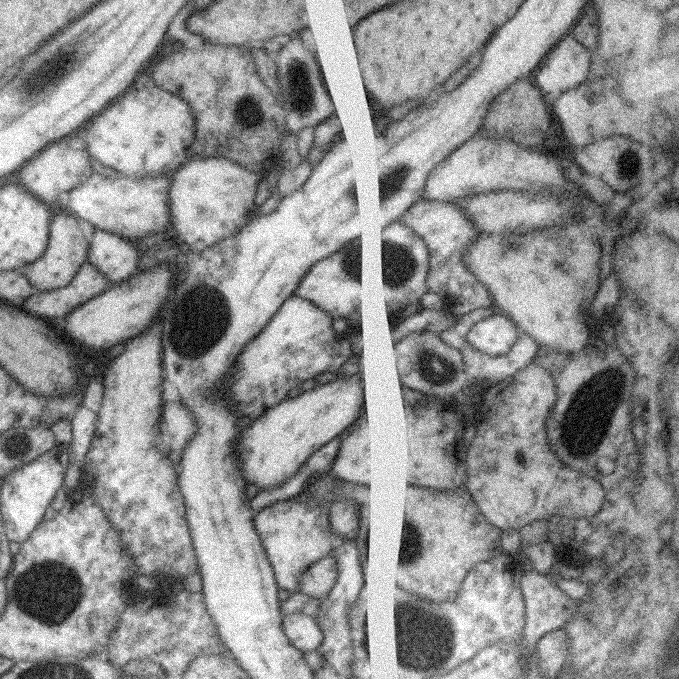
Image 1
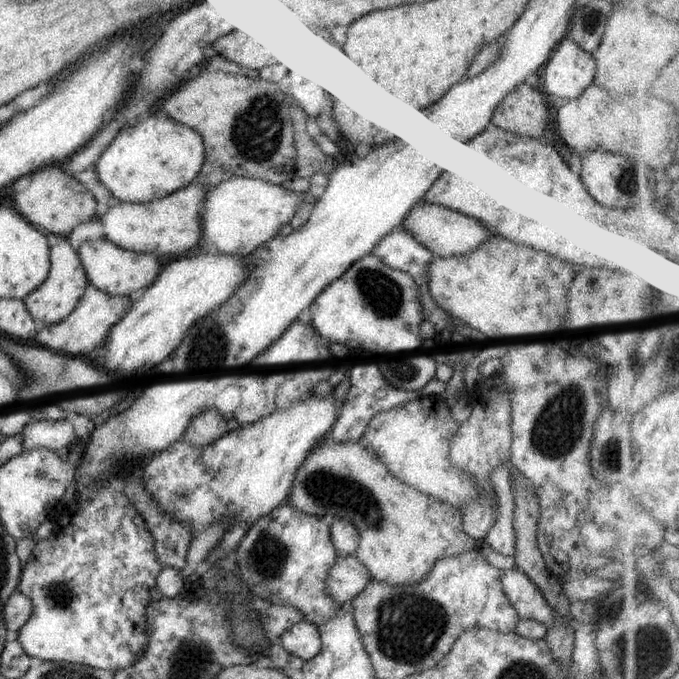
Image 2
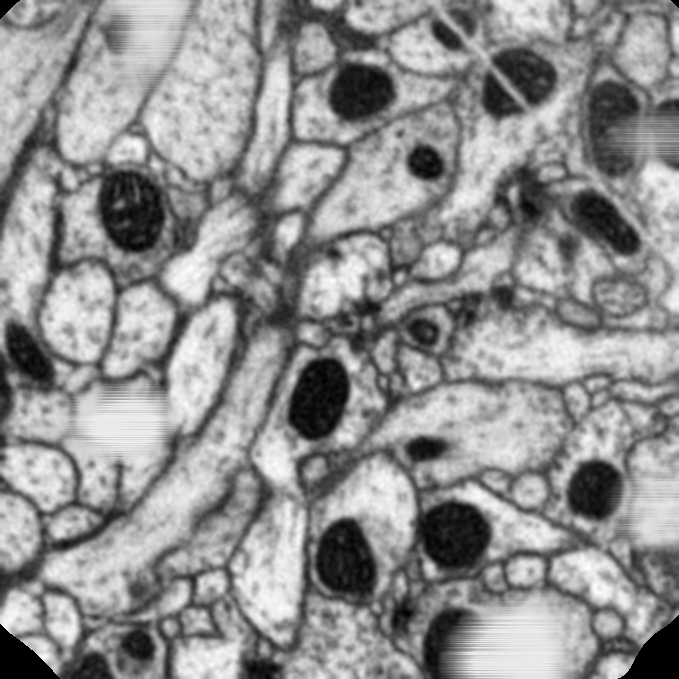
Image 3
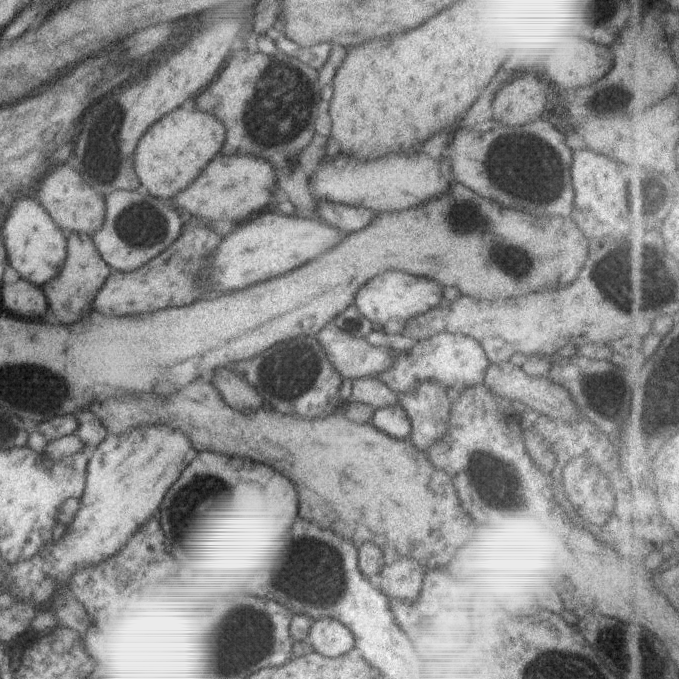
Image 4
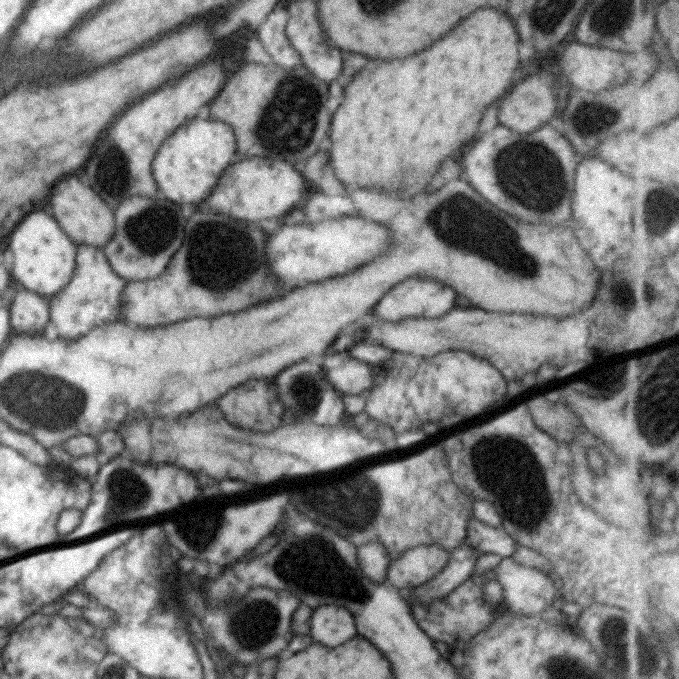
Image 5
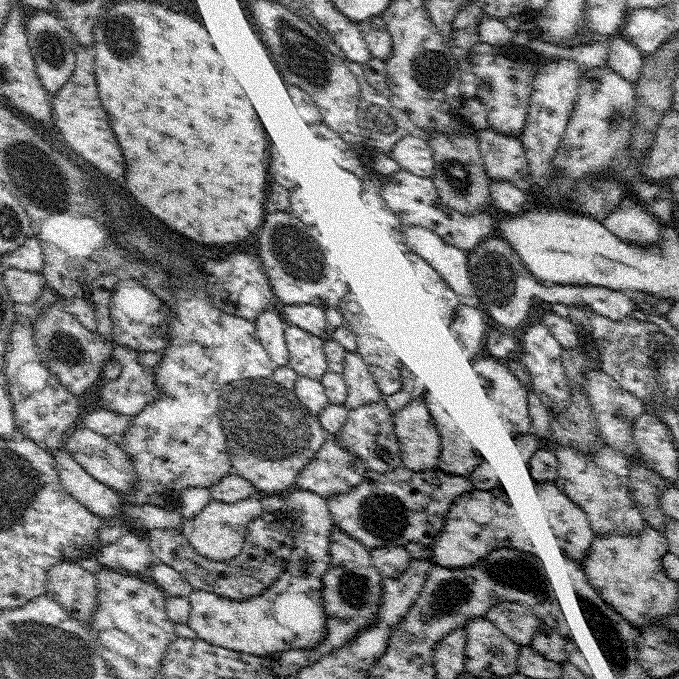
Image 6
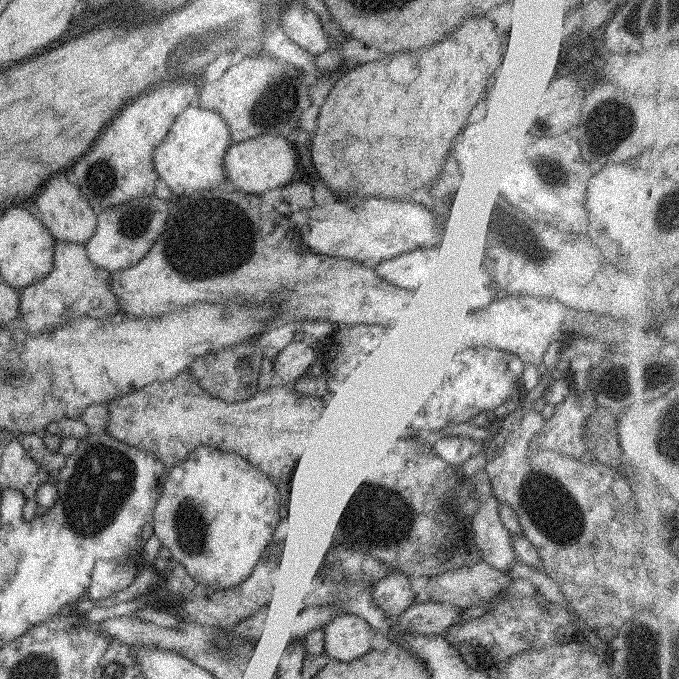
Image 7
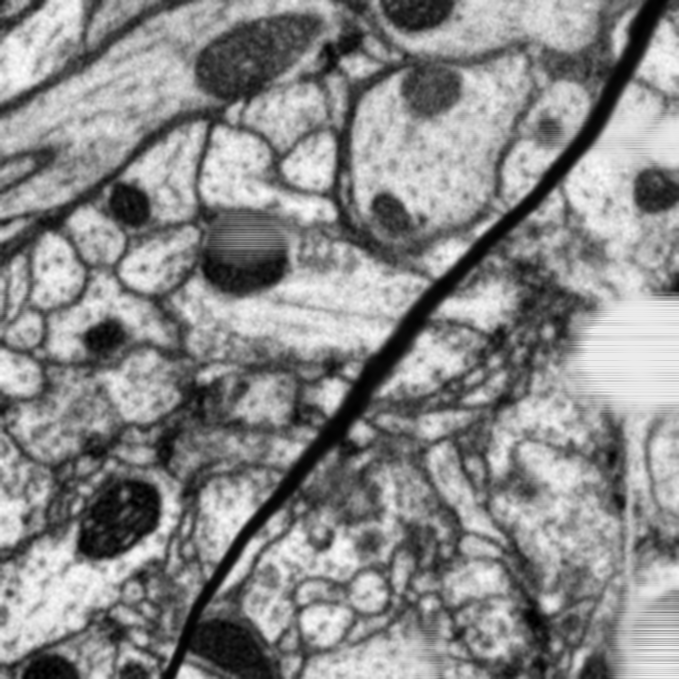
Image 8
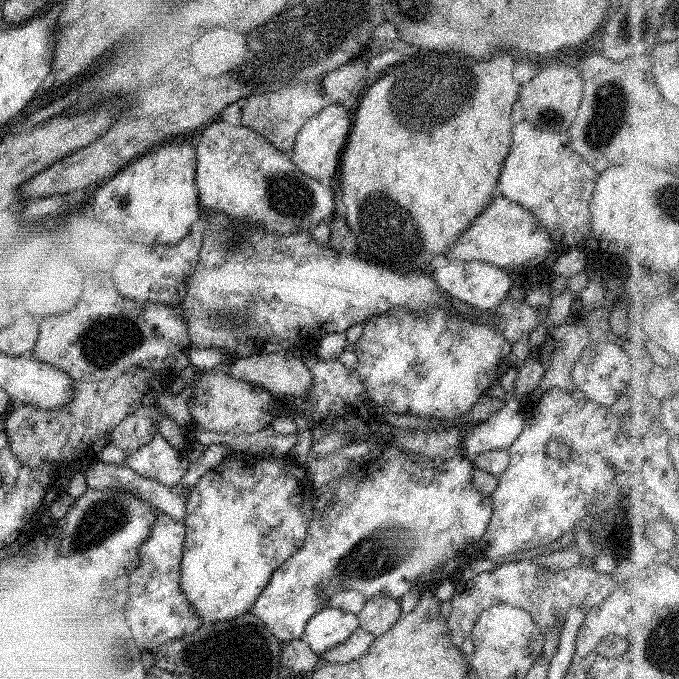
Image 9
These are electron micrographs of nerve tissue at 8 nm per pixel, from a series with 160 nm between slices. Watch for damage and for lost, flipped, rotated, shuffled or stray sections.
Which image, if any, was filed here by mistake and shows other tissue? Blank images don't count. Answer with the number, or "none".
6

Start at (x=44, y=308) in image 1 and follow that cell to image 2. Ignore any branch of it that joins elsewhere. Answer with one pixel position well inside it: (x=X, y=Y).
(x=89, y=327)

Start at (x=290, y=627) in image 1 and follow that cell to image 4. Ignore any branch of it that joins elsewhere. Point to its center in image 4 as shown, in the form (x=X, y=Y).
(x=331, y=639)

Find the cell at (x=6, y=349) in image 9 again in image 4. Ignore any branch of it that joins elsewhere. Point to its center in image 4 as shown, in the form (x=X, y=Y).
(x=23, y=299)

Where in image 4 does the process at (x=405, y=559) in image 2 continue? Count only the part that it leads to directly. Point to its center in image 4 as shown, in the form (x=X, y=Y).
(x=351, y=478)

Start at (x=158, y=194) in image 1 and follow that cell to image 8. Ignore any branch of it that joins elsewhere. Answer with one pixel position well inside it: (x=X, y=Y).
(x=313, y=166)

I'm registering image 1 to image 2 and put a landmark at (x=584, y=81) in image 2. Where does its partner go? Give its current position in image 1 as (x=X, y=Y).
(x=585, y=76)

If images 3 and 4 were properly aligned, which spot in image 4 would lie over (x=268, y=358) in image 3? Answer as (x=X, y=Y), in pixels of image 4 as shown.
(x=274, y=305)

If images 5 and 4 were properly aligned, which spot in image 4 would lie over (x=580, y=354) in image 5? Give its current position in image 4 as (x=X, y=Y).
(x=575, y=339)

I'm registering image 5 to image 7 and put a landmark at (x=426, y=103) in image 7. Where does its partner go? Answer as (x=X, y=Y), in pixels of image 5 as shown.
(x=443, y=116)

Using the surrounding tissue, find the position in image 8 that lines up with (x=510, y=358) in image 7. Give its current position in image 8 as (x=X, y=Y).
(x=471, y=336)

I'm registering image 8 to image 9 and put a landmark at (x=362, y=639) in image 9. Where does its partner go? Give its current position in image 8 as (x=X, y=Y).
(x=352, y=632)

